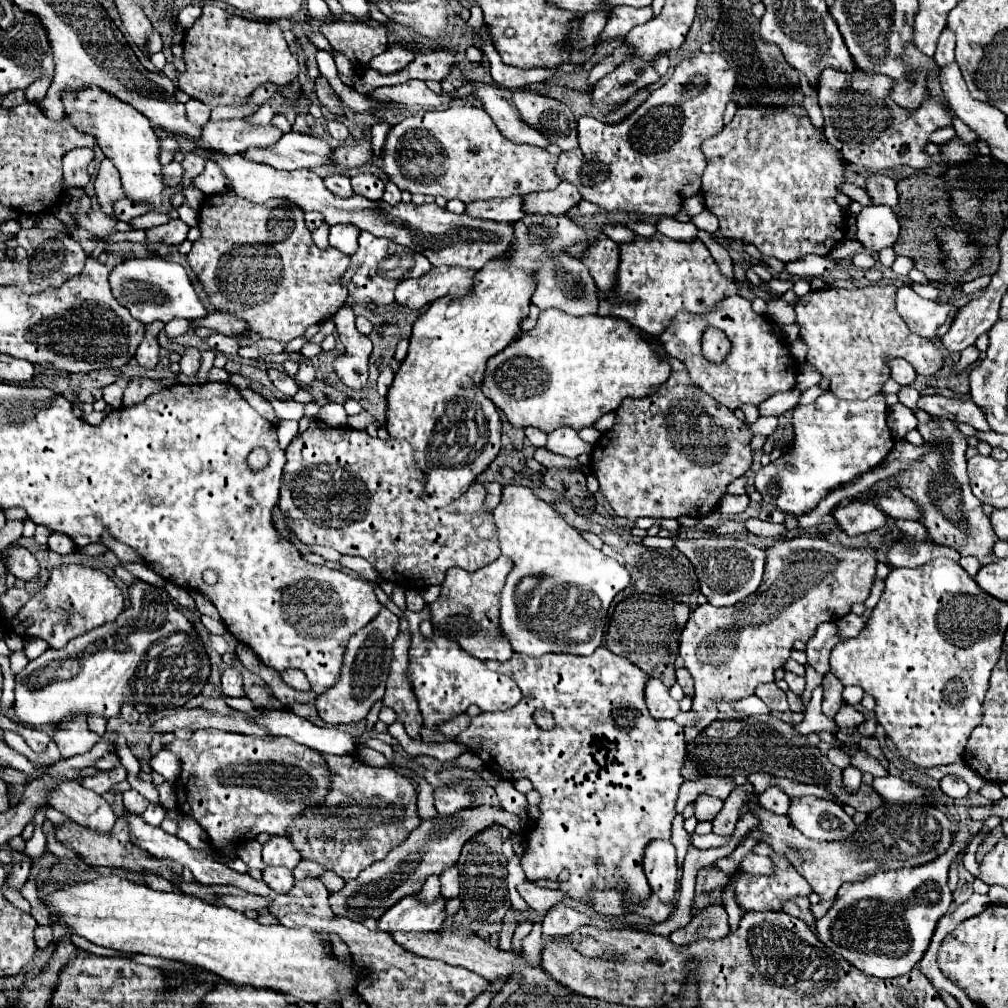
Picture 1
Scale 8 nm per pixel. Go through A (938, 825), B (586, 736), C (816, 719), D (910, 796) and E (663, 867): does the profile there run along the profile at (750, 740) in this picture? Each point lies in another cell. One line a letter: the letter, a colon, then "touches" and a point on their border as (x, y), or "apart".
A: touches (876, 808)
B: touches (685, 751)
C: touches (797, 732)
D: touches (878, 792)
E: apart

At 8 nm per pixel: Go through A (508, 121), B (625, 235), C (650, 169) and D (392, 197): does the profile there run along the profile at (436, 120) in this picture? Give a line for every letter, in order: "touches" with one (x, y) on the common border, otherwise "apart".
A: touches (504, 134)
B: apart
C: touches (555, 169)
D: touches (393, 182)

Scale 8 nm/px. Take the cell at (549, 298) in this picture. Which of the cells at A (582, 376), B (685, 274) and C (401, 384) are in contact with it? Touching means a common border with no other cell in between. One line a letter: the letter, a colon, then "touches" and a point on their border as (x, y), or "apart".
A: touches (568, 312)
B: touches (599, 303)
C: touches (538, 270)

